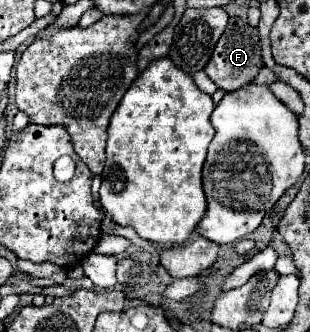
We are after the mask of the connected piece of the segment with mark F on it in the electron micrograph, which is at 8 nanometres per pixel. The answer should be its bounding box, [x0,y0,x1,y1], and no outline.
[205,16,263,90]

